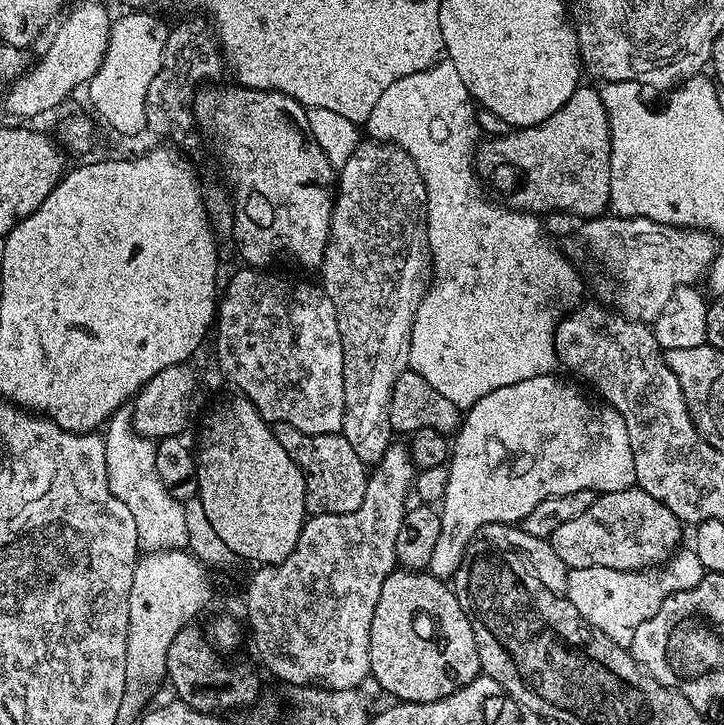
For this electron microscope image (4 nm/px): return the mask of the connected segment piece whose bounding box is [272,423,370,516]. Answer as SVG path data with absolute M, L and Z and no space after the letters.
M277 423L272 424L272 432L278 438L278 442L282 442L282 450L286 450L286 454L290 454L290 458L294 458L294 462L302 470L306 490L304 506L308 516L350 514L354 510L358 510L358 506L362 506L362 498L366 498L366 486L370 472L362 462L362 458L358 458L358 454L354 454L354 446L350 446L350 442L343 434L311 436L295 429L294 426Z

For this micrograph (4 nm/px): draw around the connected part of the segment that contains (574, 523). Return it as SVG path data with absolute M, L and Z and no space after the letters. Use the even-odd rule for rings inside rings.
M633 486L626 490L597 495L590 510L582 510L578 518L573 518L563 526L558 526L558 530L554 530L550 539L555 552L558 553L558 558L566 562L569 570L573 568L613 568L614 570L638 572L645 568L659 566L672 559L674 553L681 547L680 528L682 529L682 521L665 504L658 502L658 498L650 498L646 490Z

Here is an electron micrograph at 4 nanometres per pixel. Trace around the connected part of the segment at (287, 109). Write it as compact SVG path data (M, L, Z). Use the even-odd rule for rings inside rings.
M235 83L225 88L204 86L197 91L194 111L199 131L216 143L224 172L234 189L234 240L240 243L240 256L248 266L272 266L279 256L297 260L304 268L319 269L328 245L332 201L334 199L334 169L322 154L322 146L310 134L308 113L294 98L281 92L263 92Z

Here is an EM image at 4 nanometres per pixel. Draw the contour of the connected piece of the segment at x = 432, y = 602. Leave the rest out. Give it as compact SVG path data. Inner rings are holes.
M393 570L386 578L386 582L382 582L382 598L378 598L378 610L374 610L374 622L370 622L370 674L380 683L381 693L389 692L390 695L396 696L392 698L405 704L438 702L442 698L454 694L459 688L466 687L471 680L475 680L477 676L481 675L481 672L480 655L472 623L462 610L455 591L445 581L438 579L427 570Z

